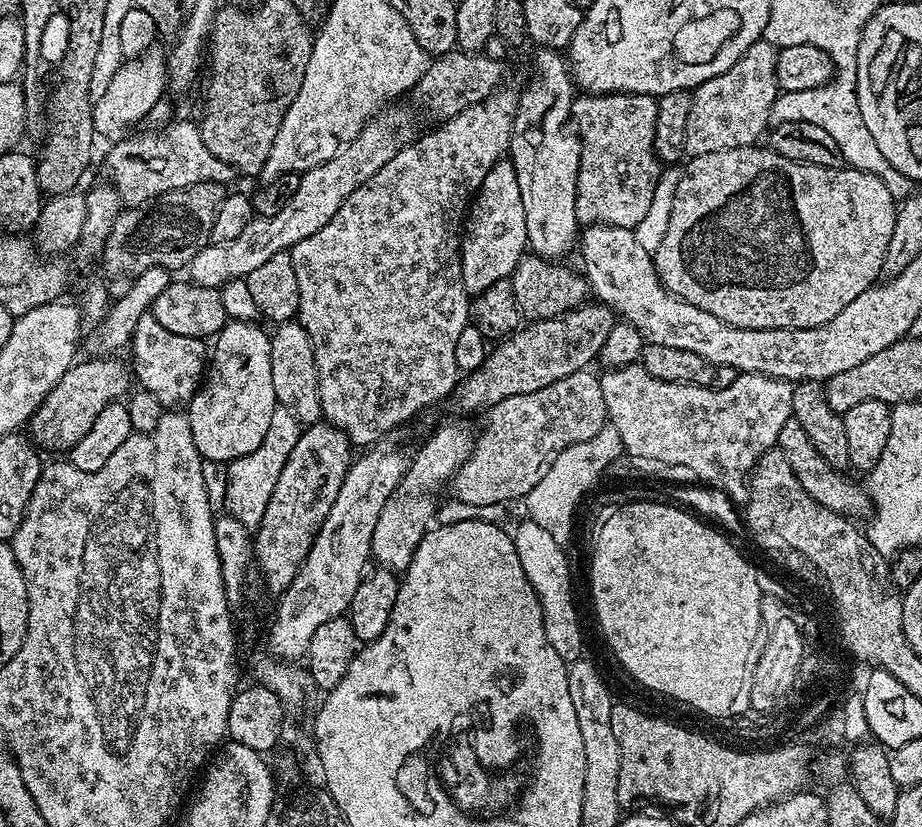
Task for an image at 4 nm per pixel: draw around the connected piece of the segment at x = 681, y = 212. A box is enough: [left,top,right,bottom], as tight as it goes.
[654,146,898,330]

